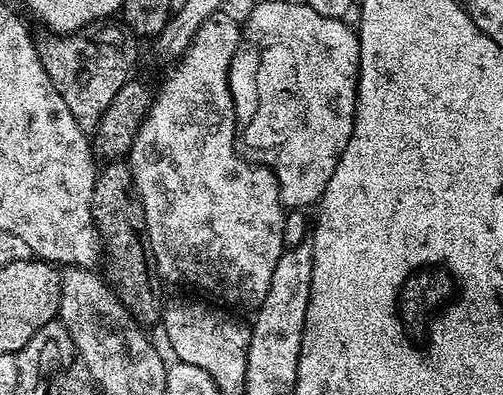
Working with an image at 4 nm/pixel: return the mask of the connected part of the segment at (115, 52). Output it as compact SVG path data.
M115 23L88 25L74 35L47 35L47 38L44 41L40 40L37 45L39 58L53 87L57 87L61 99L65 99L65 107L69 107L73 119L77 119L77 127L85 131L93 131L101 123L101 115L105 115L109 103L113 103L113 95L121 91L124 83L132 80L134 73L131 72L139 61L140 42L135 34L124 28L122 24L111 24Z

